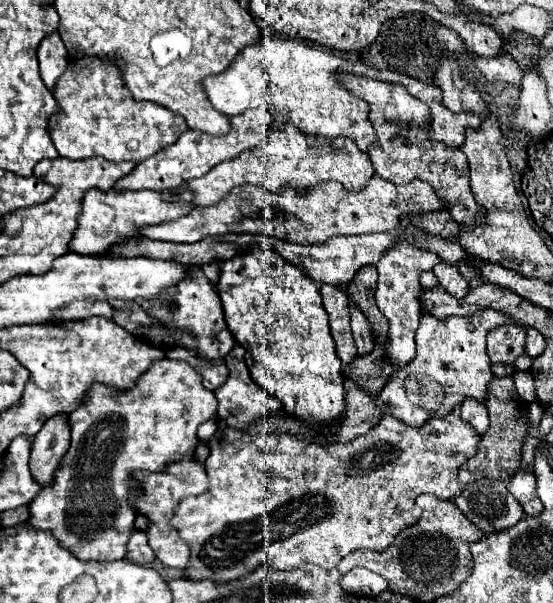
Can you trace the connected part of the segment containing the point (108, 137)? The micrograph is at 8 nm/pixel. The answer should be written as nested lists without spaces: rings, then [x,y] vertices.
[[[97,57],[71,59],[67,71],[59,77],[53,95],[61,107],[61,115],[51,119],[51,139],[55,141],[59,155],[67,159],[87,159],[99,155],[107,161],[141,163],[143,159],[155,155],[161,147],[175,143],[175,139],[187,129],[187,123],[179,113],[171,113],[169,109],[163,109],[151,101],[135,101],[131,91],[123,85],[119,69],[113,63],[99,61]]]

